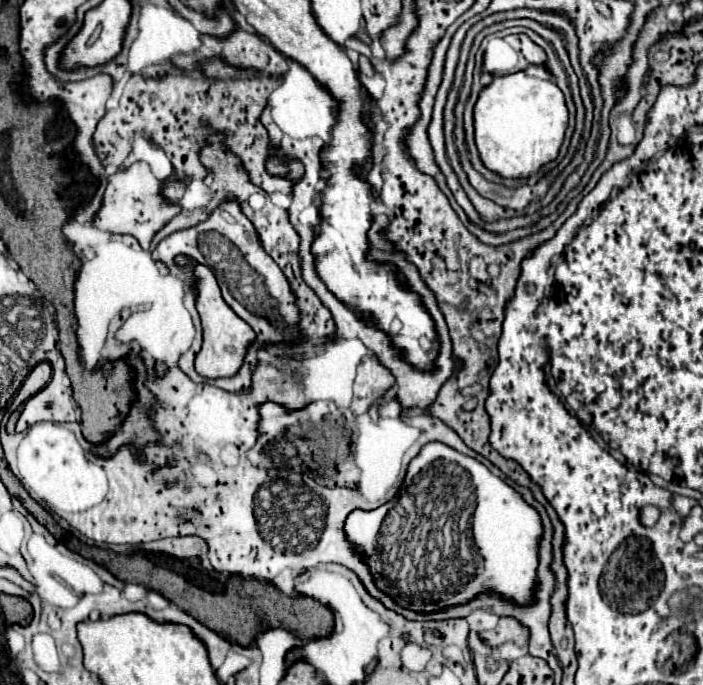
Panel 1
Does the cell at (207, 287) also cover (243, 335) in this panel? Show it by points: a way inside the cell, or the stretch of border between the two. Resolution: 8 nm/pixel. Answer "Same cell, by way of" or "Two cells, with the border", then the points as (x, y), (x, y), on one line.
Same cell, by way of (217, 315)

